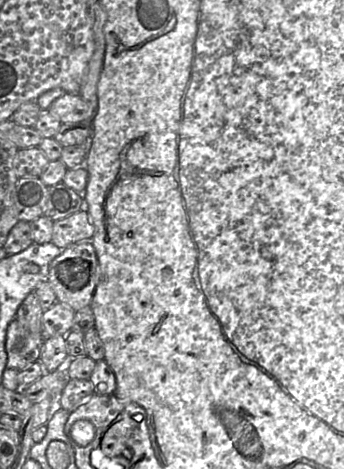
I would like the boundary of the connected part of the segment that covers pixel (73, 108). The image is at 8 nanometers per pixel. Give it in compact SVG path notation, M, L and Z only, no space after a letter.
M64 94L49 107L61 124L88 124L93 118L92 107L79 94Z

